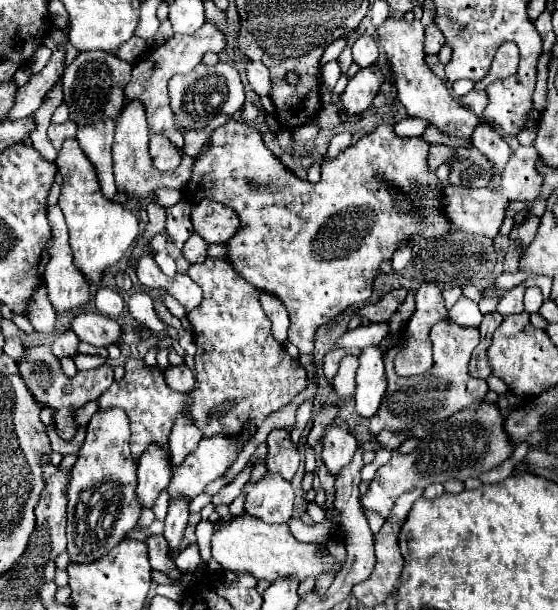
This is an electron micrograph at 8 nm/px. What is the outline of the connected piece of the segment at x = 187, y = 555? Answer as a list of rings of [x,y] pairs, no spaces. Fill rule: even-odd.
[[[196,543],[189,545],[185,550],[179,552],[174,562],[182,573],[194,573],[197,569],[204,567]]]

